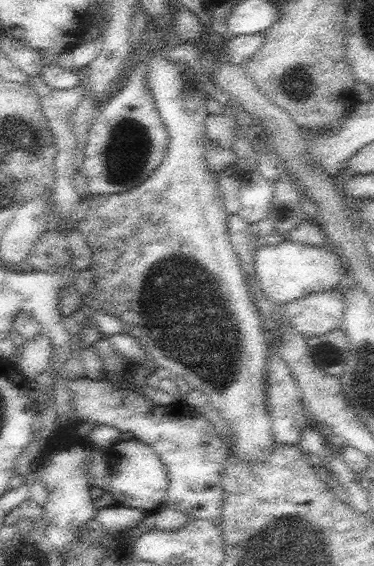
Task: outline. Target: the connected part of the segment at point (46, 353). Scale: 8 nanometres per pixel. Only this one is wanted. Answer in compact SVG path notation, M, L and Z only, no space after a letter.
M40 332L35 338L24 342L18 363L20 372L35 382L40 378L40 374L49 371L52 354L50 340Z

